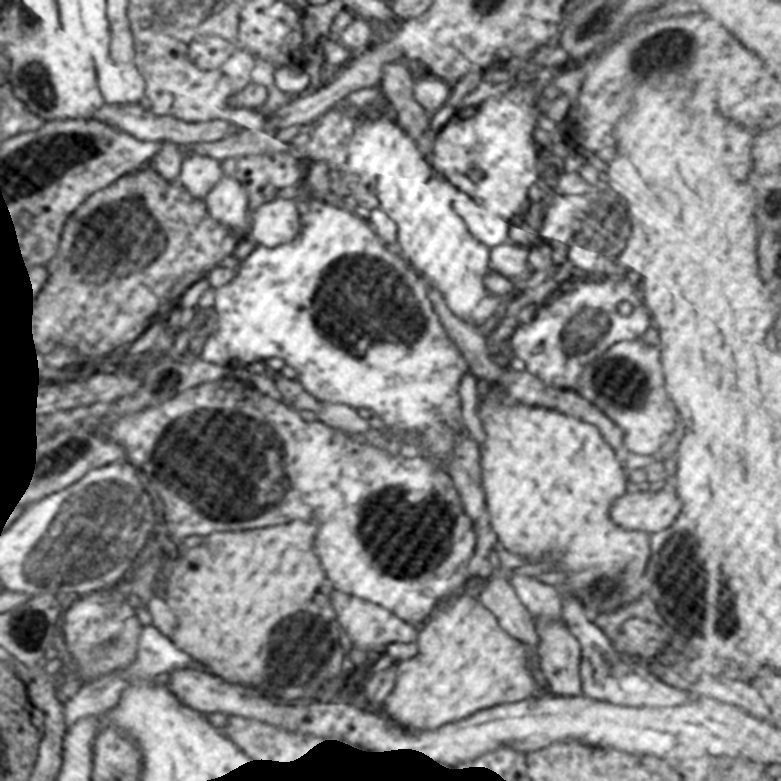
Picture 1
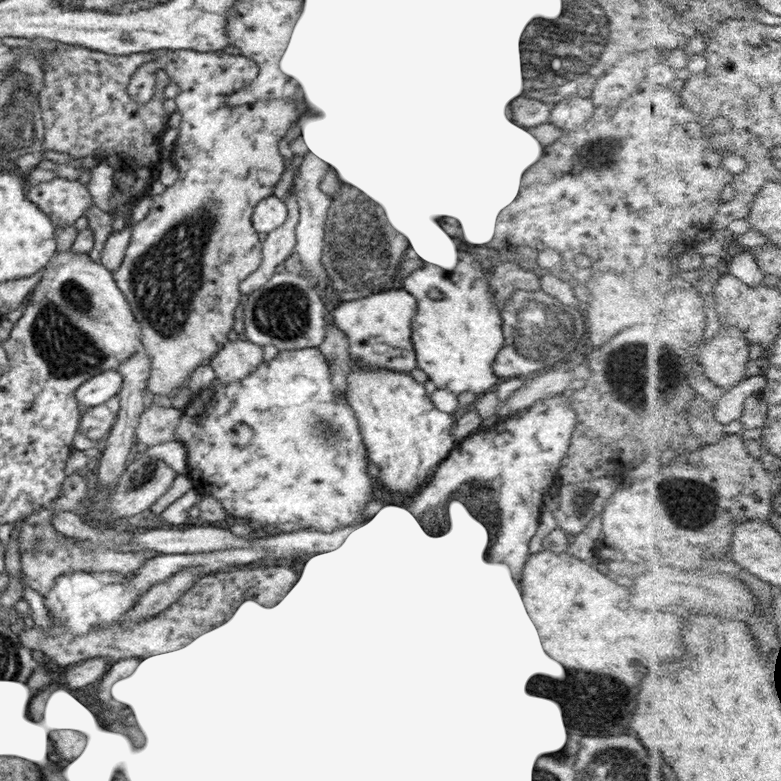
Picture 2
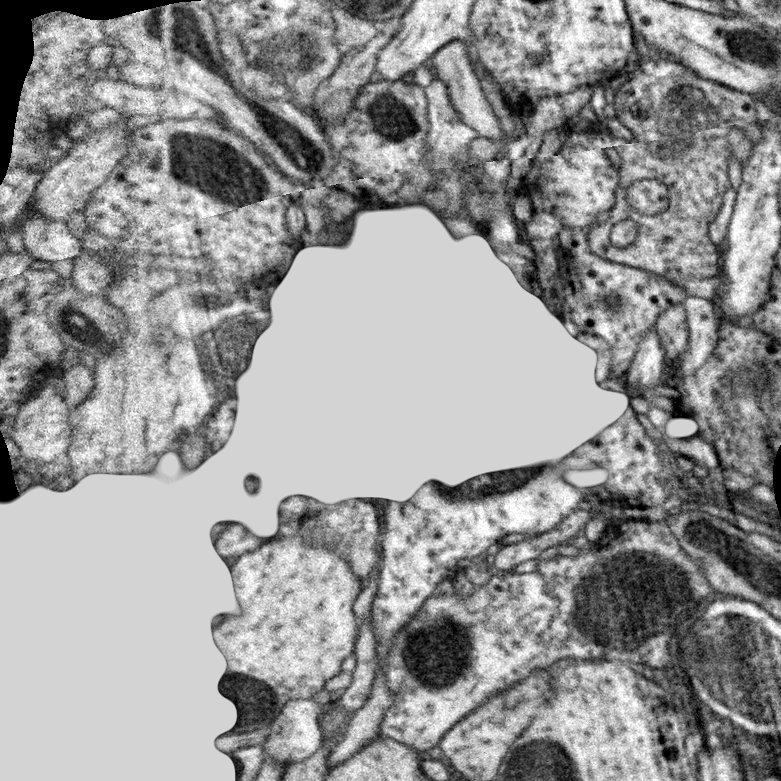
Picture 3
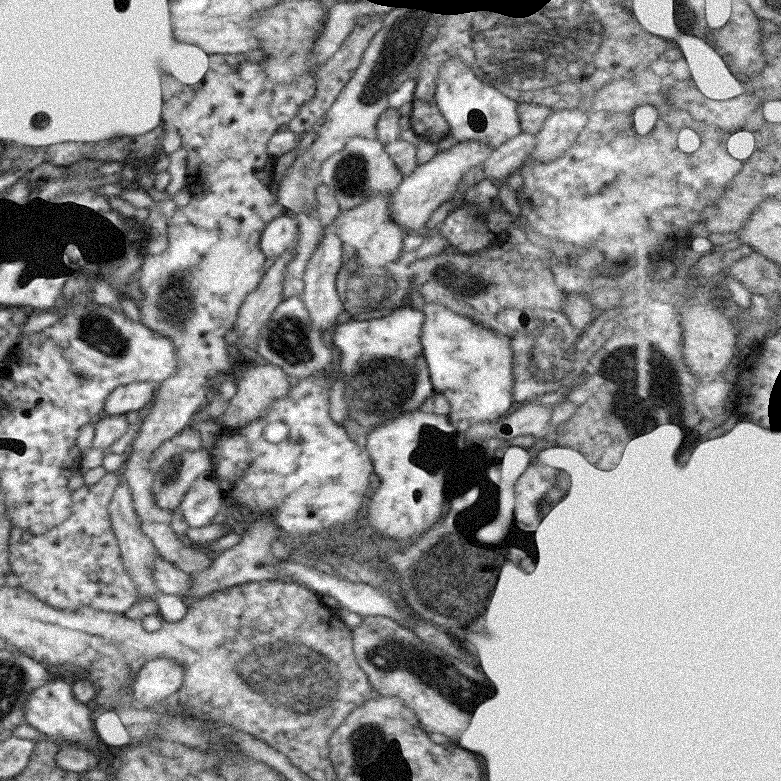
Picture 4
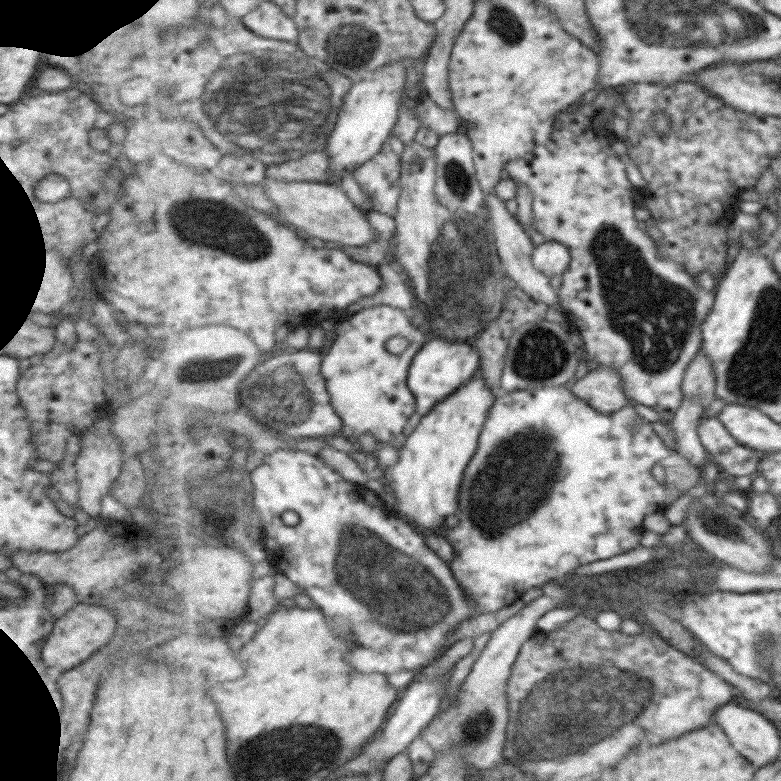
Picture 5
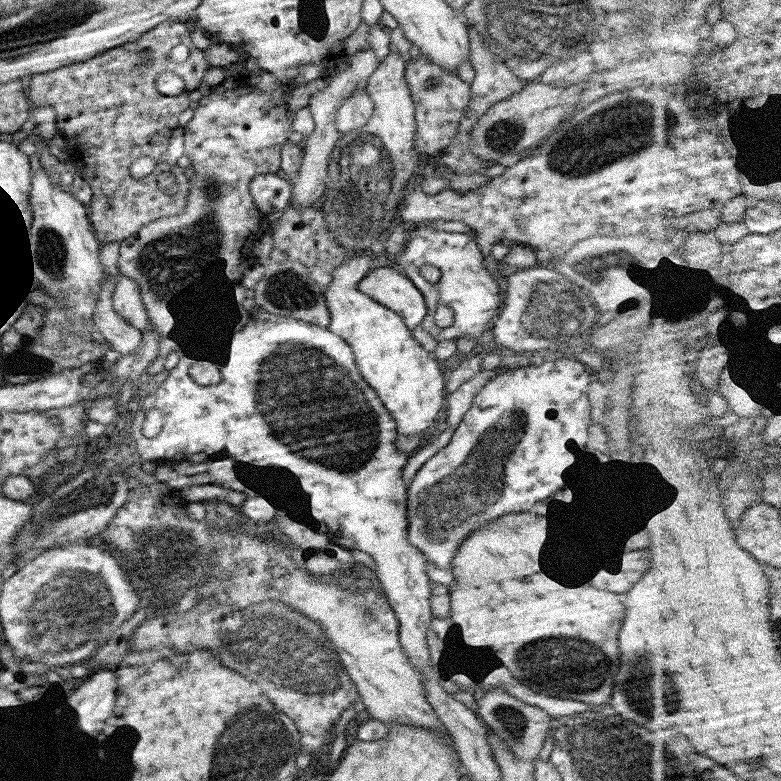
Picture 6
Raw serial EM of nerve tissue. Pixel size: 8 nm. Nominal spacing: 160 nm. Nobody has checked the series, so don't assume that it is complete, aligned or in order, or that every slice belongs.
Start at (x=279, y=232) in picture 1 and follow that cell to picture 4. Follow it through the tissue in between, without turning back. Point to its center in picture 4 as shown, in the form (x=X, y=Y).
(x=258, y=387)

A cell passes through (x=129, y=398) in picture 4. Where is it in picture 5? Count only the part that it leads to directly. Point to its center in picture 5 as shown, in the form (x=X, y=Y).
(x=753, y=429)

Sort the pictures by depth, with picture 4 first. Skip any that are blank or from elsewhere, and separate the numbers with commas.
4, 2, 5, 6, 3, 1

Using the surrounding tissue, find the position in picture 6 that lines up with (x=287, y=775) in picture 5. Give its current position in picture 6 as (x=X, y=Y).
(x=572, y=691)

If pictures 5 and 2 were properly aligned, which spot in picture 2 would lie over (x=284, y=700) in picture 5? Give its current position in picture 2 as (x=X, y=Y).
(x=565, y=633)

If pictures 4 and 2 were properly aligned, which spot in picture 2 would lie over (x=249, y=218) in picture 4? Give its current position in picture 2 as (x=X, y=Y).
(x=239, y=201)

